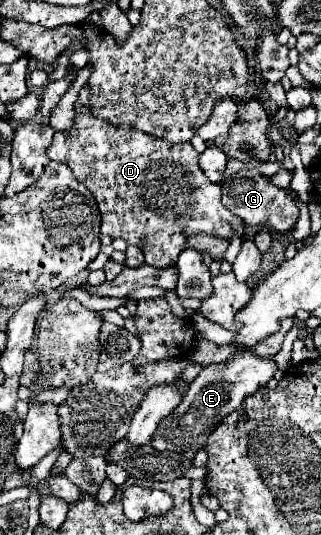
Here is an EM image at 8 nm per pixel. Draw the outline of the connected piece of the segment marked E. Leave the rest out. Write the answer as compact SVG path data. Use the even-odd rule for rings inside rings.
M246 350L236 352L234 358L222 364L204 366L202 372L196 376L196 380L190 384L180 406L170 416L166 416L162 424L158 424L158 432L154 432L152 448L182 452L186 458L192 460L196 452L204 448L208 436L220 424L220 420L230 412L238 410L242 406L244 396L252 396L260 386L266 386L266 382L274 378L276 370L278 366L272 358L258 358Z

